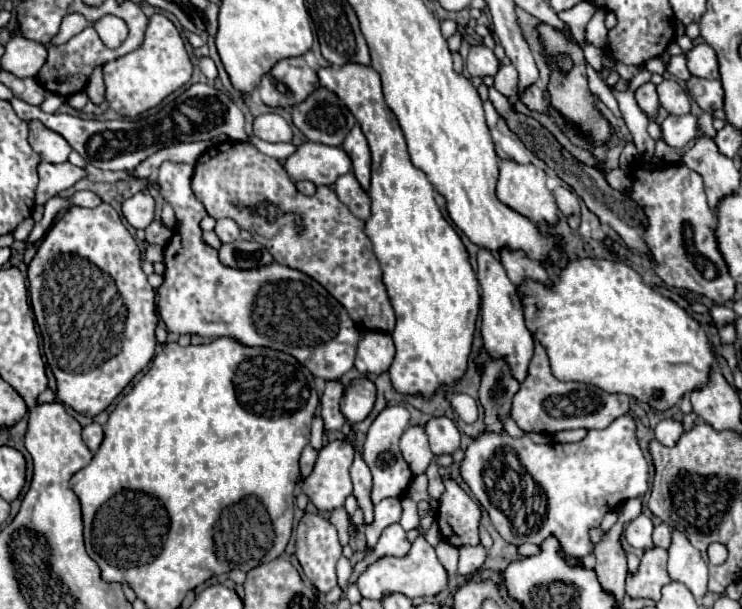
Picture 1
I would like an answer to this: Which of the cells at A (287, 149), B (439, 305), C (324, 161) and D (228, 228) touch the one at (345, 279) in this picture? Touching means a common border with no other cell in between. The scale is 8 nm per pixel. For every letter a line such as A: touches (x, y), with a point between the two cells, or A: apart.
A: touches (264, 153)
B: touches (381, 276)
C: touches (288, 174)
D: touches (232, 219)

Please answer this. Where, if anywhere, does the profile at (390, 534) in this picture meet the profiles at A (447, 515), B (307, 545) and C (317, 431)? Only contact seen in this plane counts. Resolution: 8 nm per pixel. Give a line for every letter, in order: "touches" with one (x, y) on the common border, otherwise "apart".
A: apart
B: apart
C: apart

